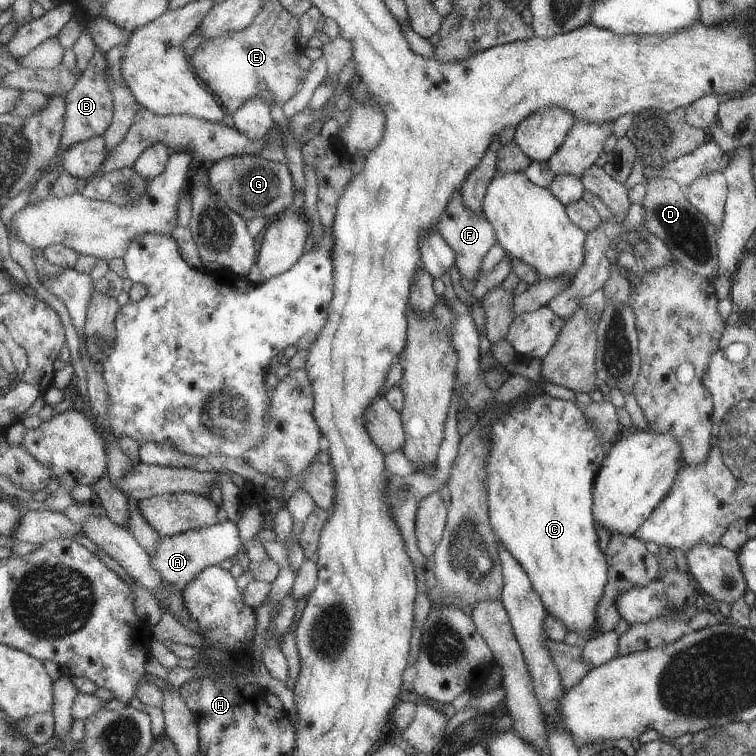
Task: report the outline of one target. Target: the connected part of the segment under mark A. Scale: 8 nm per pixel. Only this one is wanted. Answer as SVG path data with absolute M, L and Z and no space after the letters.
M224 518L217 524L197 527L179 534L159 538L155 554L149 556L149 564L169 586L173 586L175 590L182 592L183 588L203 568L215 565L225 558L231 558L239 550L243 550L247 560L255 562L255 564L261 564L261 562L265 562L265 558L268 558L267 553L263 550L263 544L261 544L258 538L253 537L251 540L247 540L247 542L241 542L241 538L238 537L236 524Z

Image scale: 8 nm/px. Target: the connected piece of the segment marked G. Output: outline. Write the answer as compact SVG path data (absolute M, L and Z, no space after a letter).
M236 155L217 160L214 164L209 164L207 169L211 194L215 194L215 198L245 221L256 216L271 220L283 213L293 202L293 182L283 163L270 162L253 155Z

